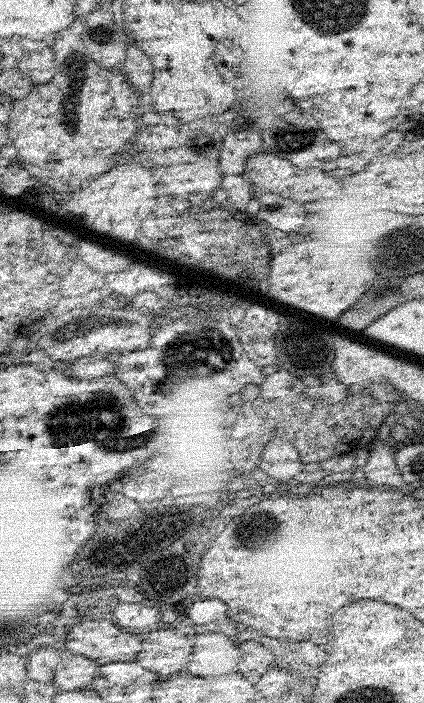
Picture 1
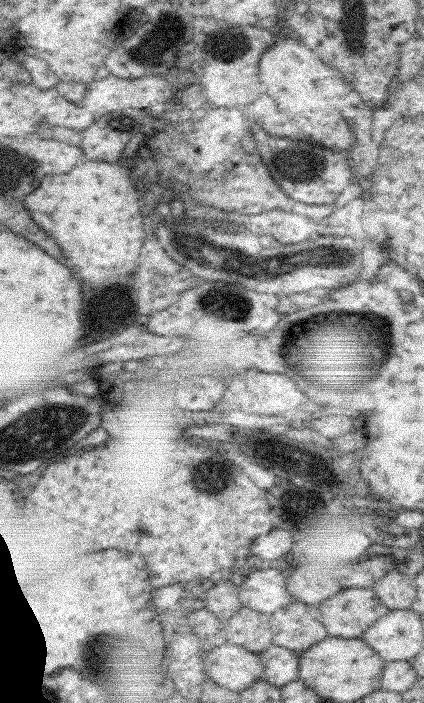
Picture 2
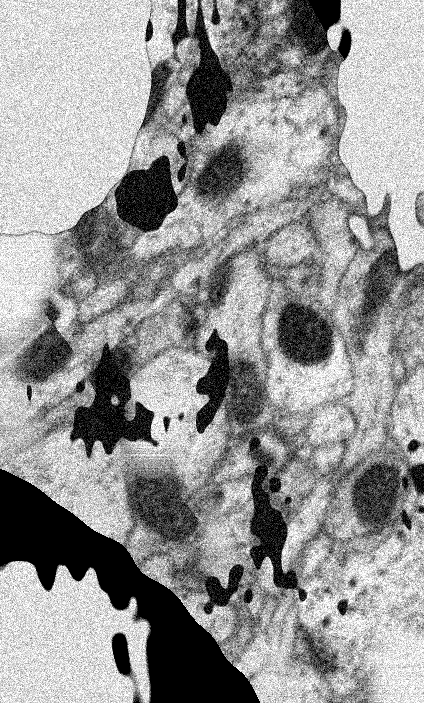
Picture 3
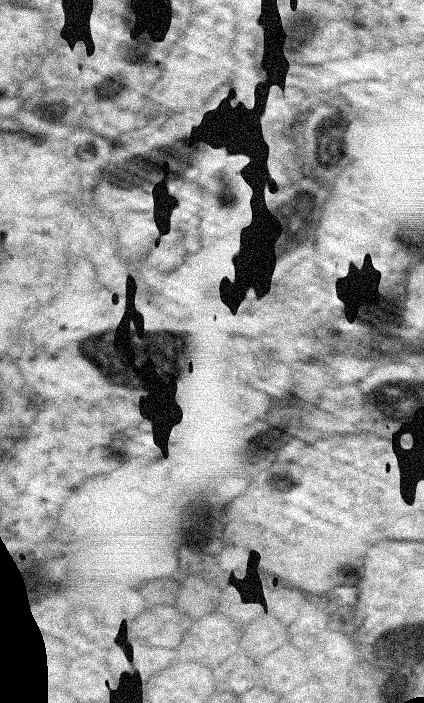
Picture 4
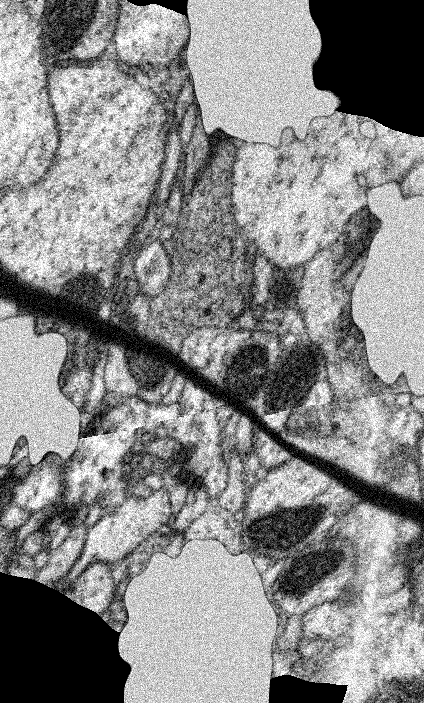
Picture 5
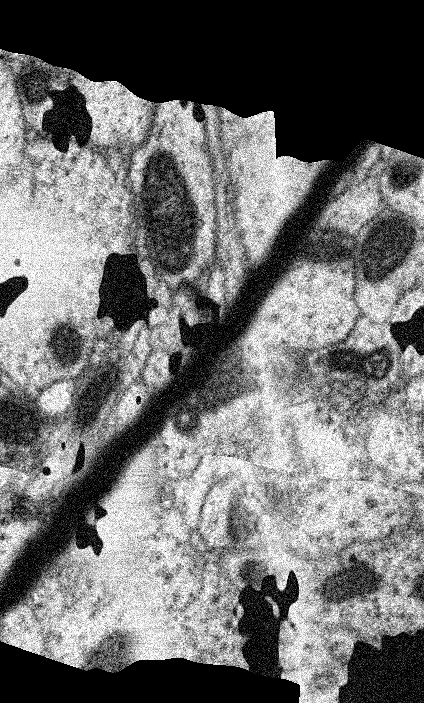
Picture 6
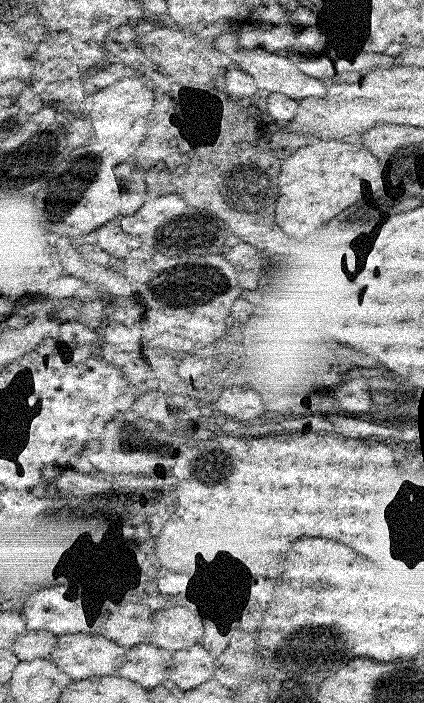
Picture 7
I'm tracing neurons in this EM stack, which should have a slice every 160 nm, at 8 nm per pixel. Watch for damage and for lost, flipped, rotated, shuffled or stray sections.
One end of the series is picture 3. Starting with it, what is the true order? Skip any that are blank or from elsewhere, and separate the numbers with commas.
3, 4, 6, 2, 1, 7, 5

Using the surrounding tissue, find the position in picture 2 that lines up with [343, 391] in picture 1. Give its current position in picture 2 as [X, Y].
[119, 344]

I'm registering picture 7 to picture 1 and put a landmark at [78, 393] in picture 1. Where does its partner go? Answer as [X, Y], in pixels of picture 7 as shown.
[80, 368]

